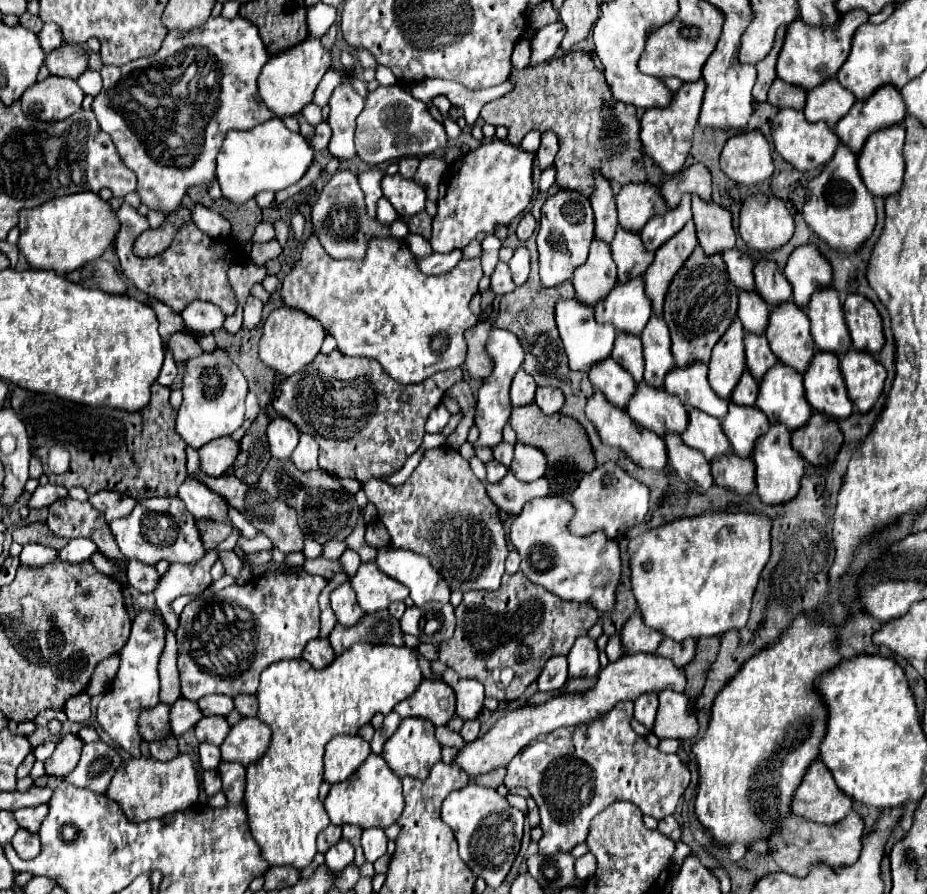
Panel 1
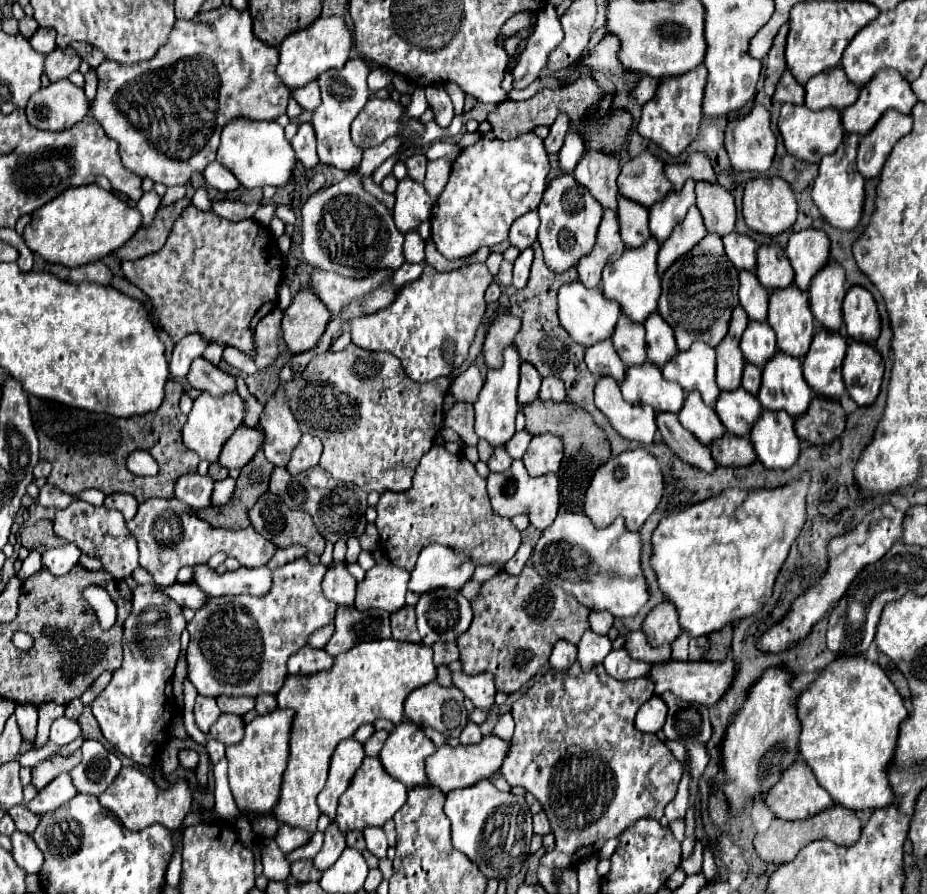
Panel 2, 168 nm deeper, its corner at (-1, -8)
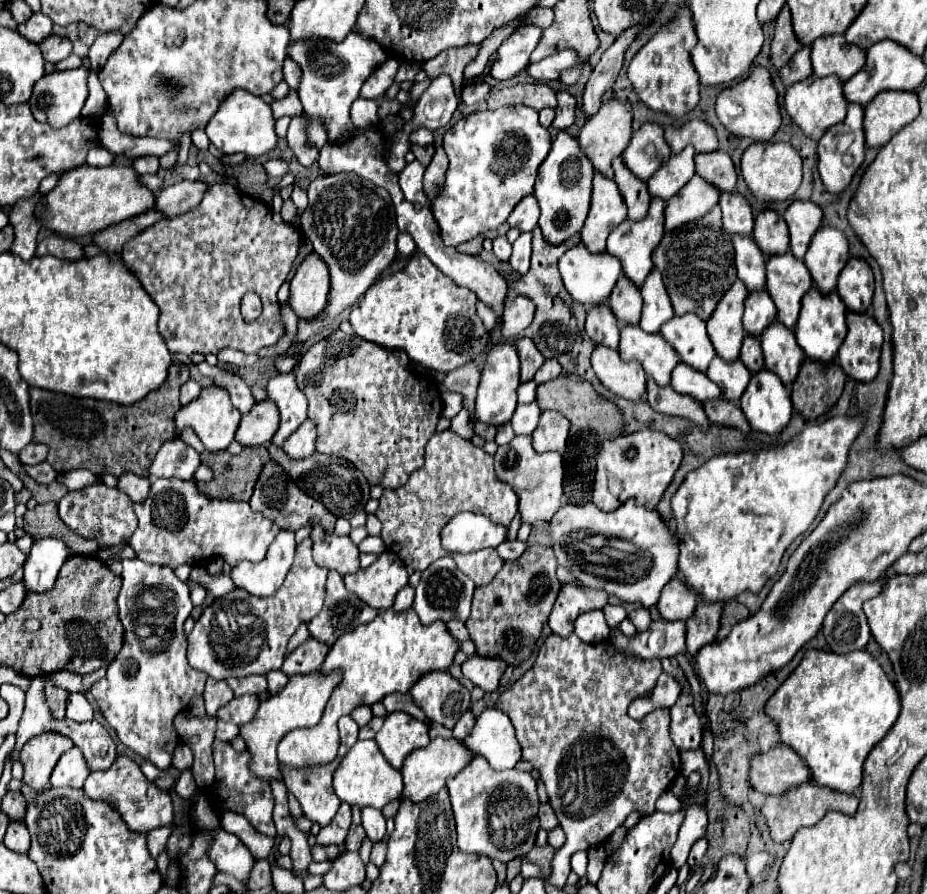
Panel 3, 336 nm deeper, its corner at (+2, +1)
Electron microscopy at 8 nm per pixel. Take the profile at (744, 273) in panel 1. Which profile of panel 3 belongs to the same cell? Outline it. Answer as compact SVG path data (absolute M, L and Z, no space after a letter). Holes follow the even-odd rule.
M721 193L719 207L723 211L723 227L729 233L751 235L753 233L753 213L751 203L741 193Z

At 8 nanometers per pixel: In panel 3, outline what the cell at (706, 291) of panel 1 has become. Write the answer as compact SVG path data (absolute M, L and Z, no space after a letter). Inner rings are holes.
M715 205L711 213L701 221L691 221L681 229L669 231L653 251L653 263L663 273L663 281L677 315L687 311L697 313L701 319L709 319L717 301L735 283L737 273L733 269L733 241L725 229L721 229L721 209Z

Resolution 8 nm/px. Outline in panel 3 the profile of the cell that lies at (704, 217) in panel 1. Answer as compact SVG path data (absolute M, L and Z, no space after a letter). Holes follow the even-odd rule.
M713 151L713 153L697 153L695 155L695 171L713 183L721 193L735 189L735 165L727 151Z

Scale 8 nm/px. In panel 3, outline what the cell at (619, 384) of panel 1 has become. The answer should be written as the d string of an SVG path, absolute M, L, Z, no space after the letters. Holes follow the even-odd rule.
M609 303L607 305L593 305L587 311L585 331L595 343L603 343L611 349L617 349L619 327L617 327L617 319L613 317L613 311L609 309Z

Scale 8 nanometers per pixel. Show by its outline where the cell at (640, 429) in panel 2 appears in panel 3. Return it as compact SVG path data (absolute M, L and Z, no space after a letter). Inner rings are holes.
M595 345L591 365L601 383L619 397L639 401L645 395L645 371L639 361L621 361L617 349Z

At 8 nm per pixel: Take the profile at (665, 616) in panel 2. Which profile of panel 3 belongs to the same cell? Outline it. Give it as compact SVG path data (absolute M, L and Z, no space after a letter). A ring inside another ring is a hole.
M673 577L659 597L659 613L667 621L685 621L693 615L697 603L697 597L685 589L685 581L681 577Z

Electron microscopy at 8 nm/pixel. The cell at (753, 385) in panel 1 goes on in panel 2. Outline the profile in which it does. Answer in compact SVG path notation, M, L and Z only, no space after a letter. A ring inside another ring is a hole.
M746 364L744 376L742 376L742 388L756 396L758 390L760 390L760 378L762 378L762 370L752 366L752 364Z

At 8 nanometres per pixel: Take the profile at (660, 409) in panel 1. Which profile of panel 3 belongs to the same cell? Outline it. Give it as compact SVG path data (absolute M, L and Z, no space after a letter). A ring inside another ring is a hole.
M621 325L621 341L619 341L621 359L629 361L637 357L647 375L651 375L657 385L669 385L671 371L681 361L669 345L665 345L665 337L661 333L645 333L639 325Z

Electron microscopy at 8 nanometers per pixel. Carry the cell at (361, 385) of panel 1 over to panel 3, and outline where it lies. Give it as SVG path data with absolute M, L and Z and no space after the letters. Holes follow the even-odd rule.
M337 329L311 345L295 367L297 385L309 399L309 419L317 425L317 451L345 457L365 473L371 485L381 485L383 489L405 485L409 475L421 469L425 463L425 445L433 437L443 409L439 387L431 379L409 373L407 365L409 359L403 351L389 351Z

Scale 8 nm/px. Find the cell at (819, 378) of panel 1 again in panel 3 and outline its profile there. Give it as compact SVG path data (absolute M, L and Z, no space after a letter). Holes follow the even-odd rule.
M811 289L809 295L803 297L801 313L797 319L797 329L793 329L793 331L795 331L797 343L801 345L801 349L805 351L805 355L809 359L823 361L823 363L829 363L835 359L835 355L845 339L845 333L847 333L845 317L847 317L847 309L845 309L845 303L841 301L841 297L837 297L837 291L829 293L829 297L821 297L821 293L817 293L817 289Z

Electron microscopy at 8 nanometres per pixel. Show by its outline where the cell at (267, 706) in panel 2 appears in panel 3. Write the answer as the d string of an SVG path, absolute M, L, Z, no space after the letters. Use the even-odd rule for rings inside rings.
M273 671L267 675L267 681L269 681L269 693L271 695L277 695L285 685L287 685L287 675L281 673L281 671Z

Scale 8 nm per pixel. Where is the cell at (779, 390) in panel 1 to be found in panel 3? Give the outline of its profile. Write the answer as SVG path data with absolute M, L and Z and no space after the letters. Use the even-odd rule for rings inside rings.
M773 321L773 325L761 333L761 345L765 367L777 373L785 385L791 385L805 359L805 353L801 353L801 347L793 337L793 331L785 329L785 325L779 321Z

